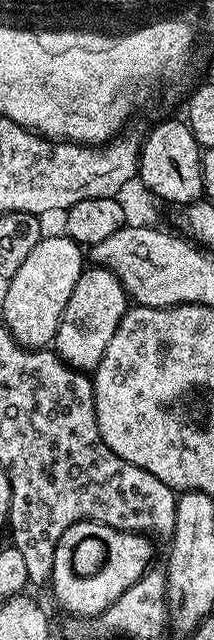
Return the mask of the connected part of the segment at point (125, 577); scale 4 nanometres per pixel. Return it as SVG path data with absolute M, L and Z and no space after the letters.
M83 520L69 526L57 543L49 582L60 607L81 619L104 613L152 564L151 545L143 537L142 532L115 529L102 521Z

